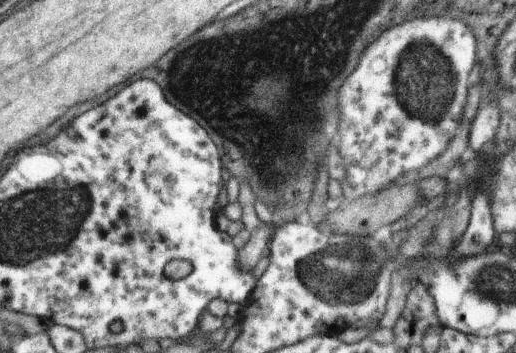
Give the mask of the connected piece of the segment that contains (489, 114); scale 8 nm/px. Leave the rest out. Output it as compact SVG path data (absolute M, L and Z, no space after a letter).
M489 103L480 113L476 115L469 132L468 147L474 153L481 151L485 144L491 143L497 128L499 127L499 109L495 103Z

